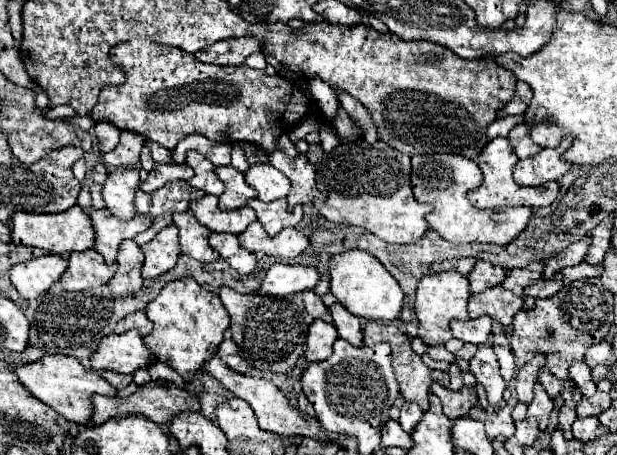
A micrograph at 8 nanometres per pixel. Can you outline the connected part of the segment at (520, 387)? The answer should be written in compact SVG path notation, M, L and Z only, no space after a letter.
M536 354L518 372L518 376L516 376L516 392L518 392L520 402L524 402L524 404L532 402L532 388L534 388L534 382L536 382L536 374L544 364L546 364L546 354Z

